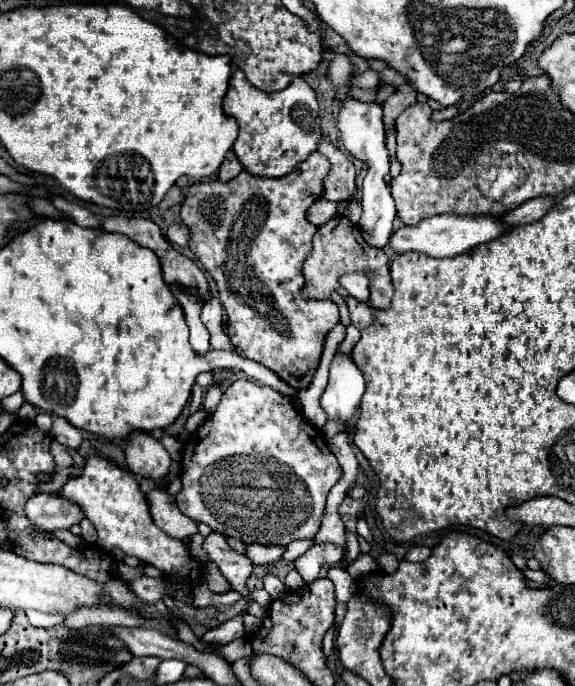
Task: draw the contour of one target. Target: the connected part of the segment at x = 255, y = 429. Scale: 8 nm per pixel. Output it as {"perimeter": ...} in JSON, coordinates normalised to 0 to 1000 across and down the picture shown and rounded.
{"perimeter":[[[410,554],[403,557],[393,571],[386,574],[386,583],[379,589],[379,595],[358,609],[358,615],[320,644],[320,656],[317,656],[317,714],[306,720],[306,735],[310,741],[330,752],[334,758],[355,761],[362,764],[372,776],[383,776],[390,781],[407,781],[414,787],[421,787],[424,793],[480,793],[480,796],[497,796],[518,784],[546,784],[550,776],[557,773],[557,761],[560,761],[560,746],[567,738],[567,726],[570,717],[577,714],[577,708],[588,703],[595,685],[591,676],[584,671],[584,665],[574,659],[563,633],[546,624],[508,589],[508,583],[501,577],[490,577],[487,571],[466,566],[466,563],[452,563],[445,557],[435,554]]]}

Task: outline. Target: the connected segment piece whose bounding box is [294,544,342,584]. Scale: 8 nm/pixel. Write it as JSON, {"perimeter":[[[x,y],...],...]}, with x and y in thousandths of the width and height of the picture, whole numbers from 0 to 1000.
{"perimeter":[[[546,793],[532,808],[511,816],[511,825],[536,851],[553,843],[560,825],[581,825],[591,816],[595,816],[595,799],[581,793]]]}

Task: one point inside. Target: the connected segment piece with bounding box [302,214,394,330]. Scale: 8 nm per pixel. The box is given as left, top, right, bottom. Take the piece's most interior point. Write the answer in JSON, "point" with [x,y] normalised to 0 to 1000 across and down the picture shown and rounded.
{"point":[590,362]}

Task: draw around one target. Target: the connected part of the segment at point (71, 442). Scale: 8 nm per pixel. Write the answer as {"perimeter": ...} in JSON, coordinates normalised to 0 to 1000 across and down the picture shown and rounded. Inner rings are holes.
{"perimeter":[[[97,606],[94,618],[90,618],[90,638],[97,644],[104,644],[108,650],[122,650],[122,653],[136,653],[143,644],[143,627],[125,621],[115,609]]]}

